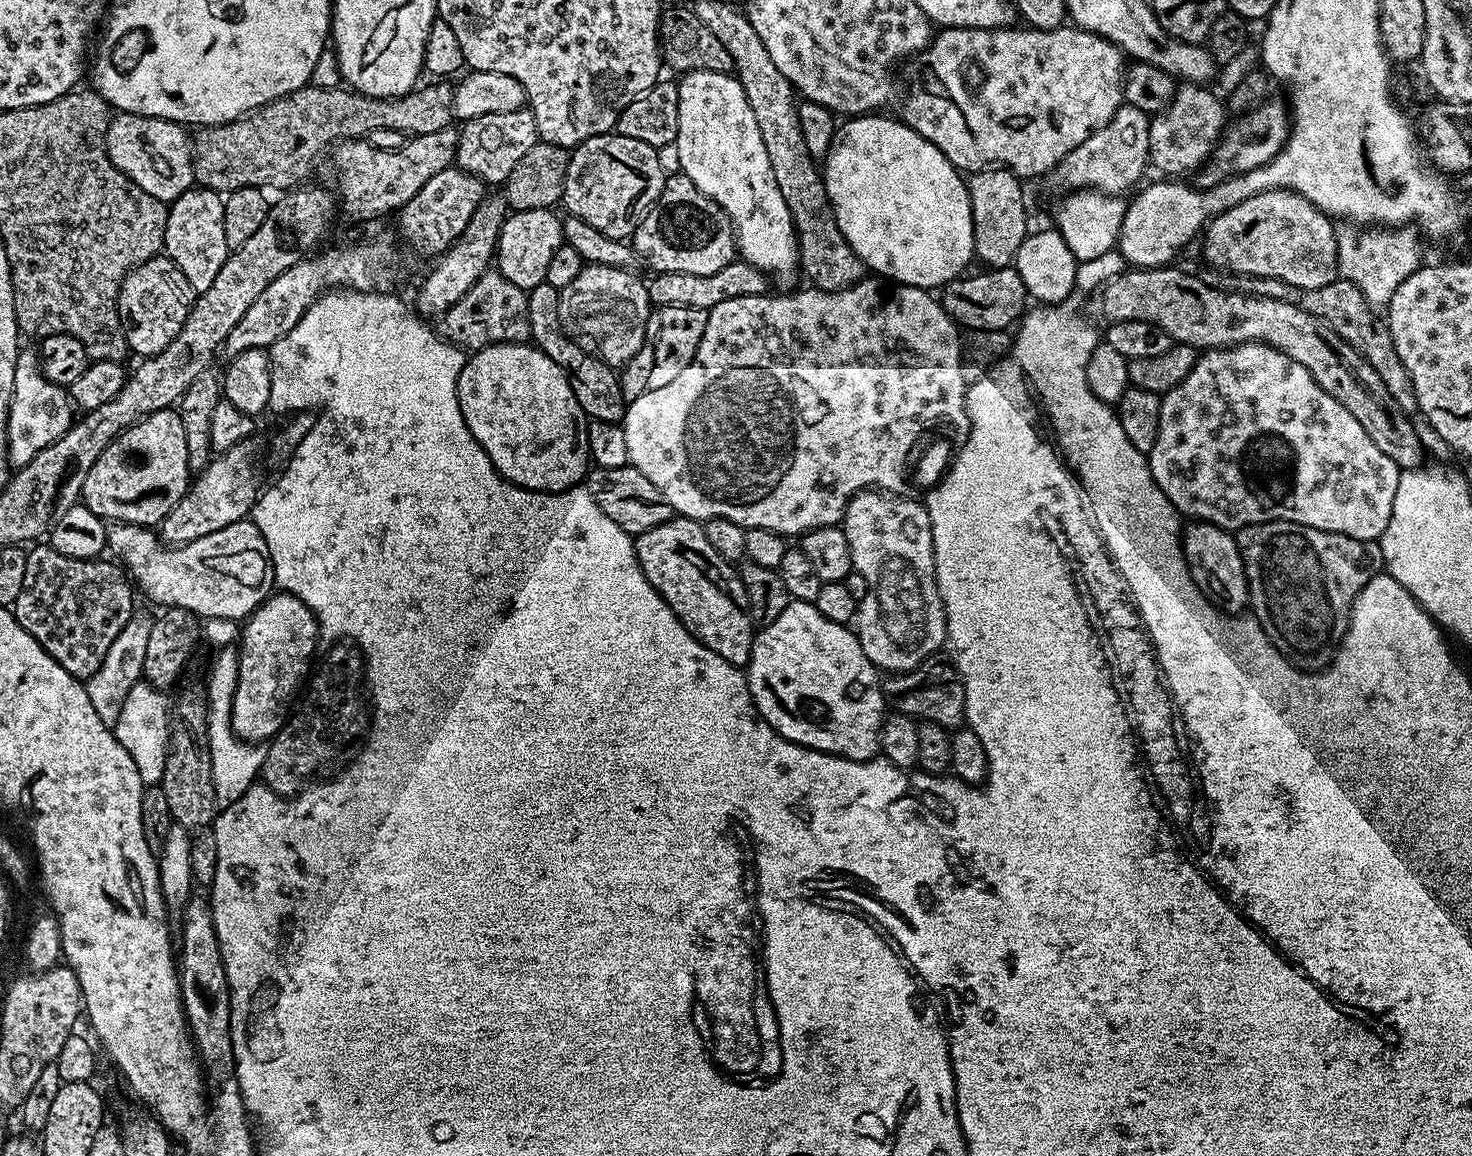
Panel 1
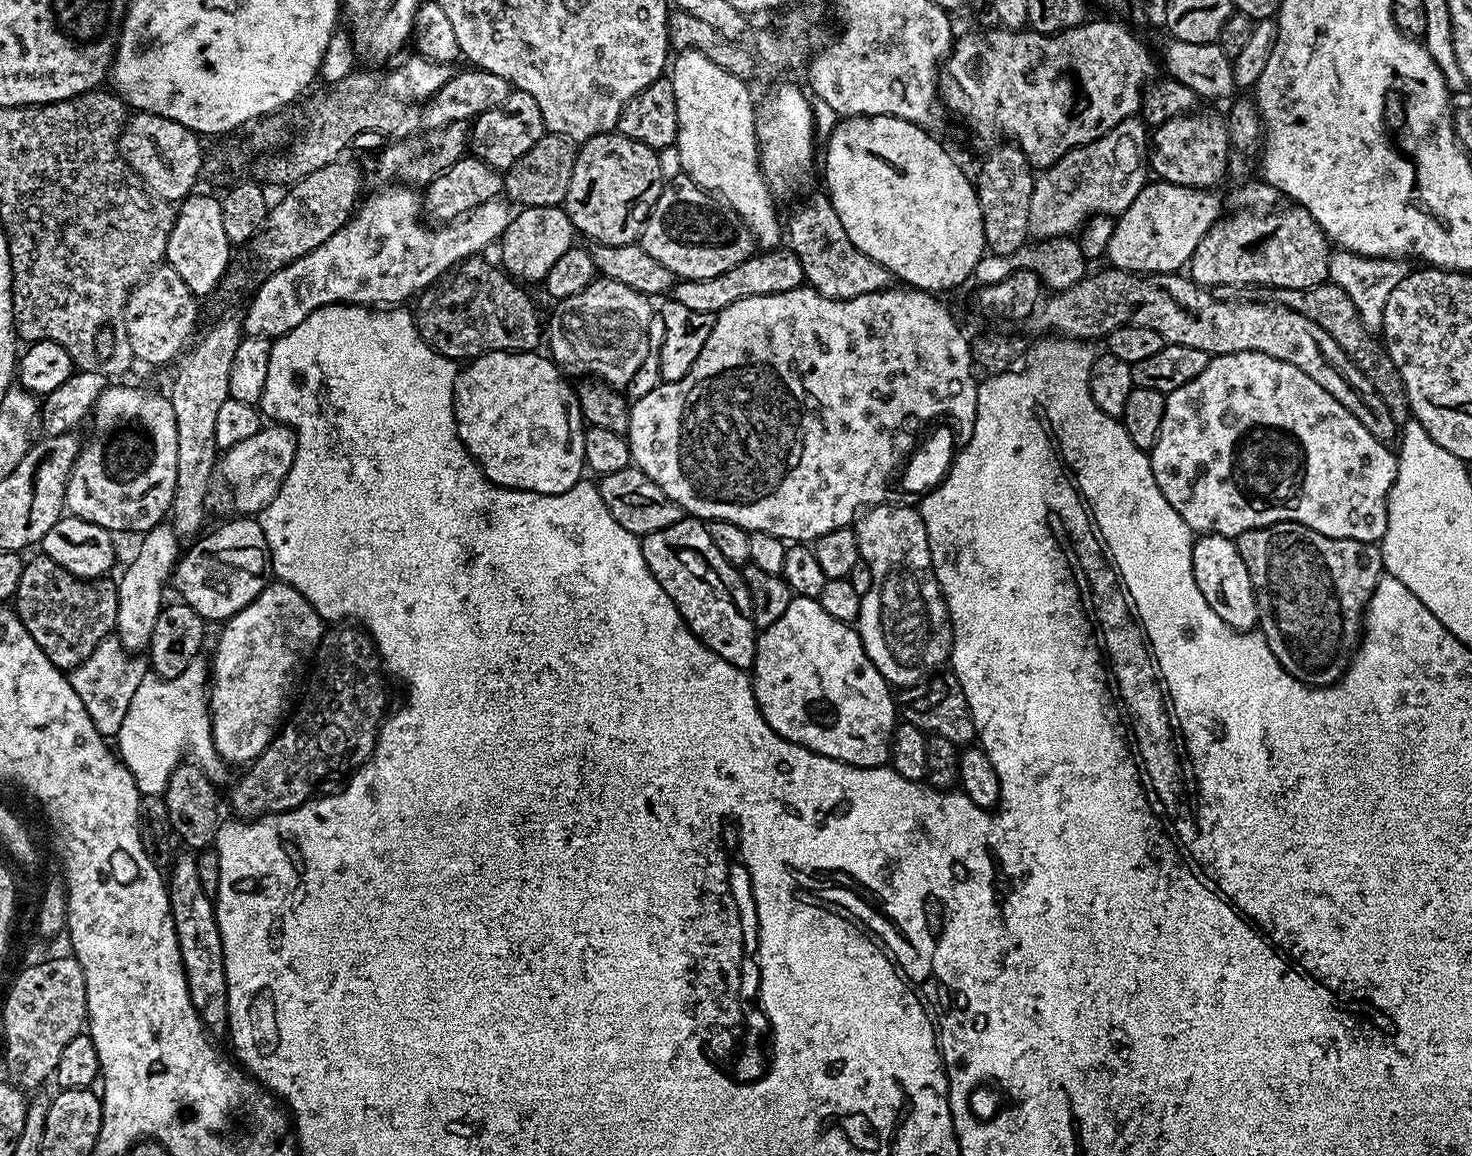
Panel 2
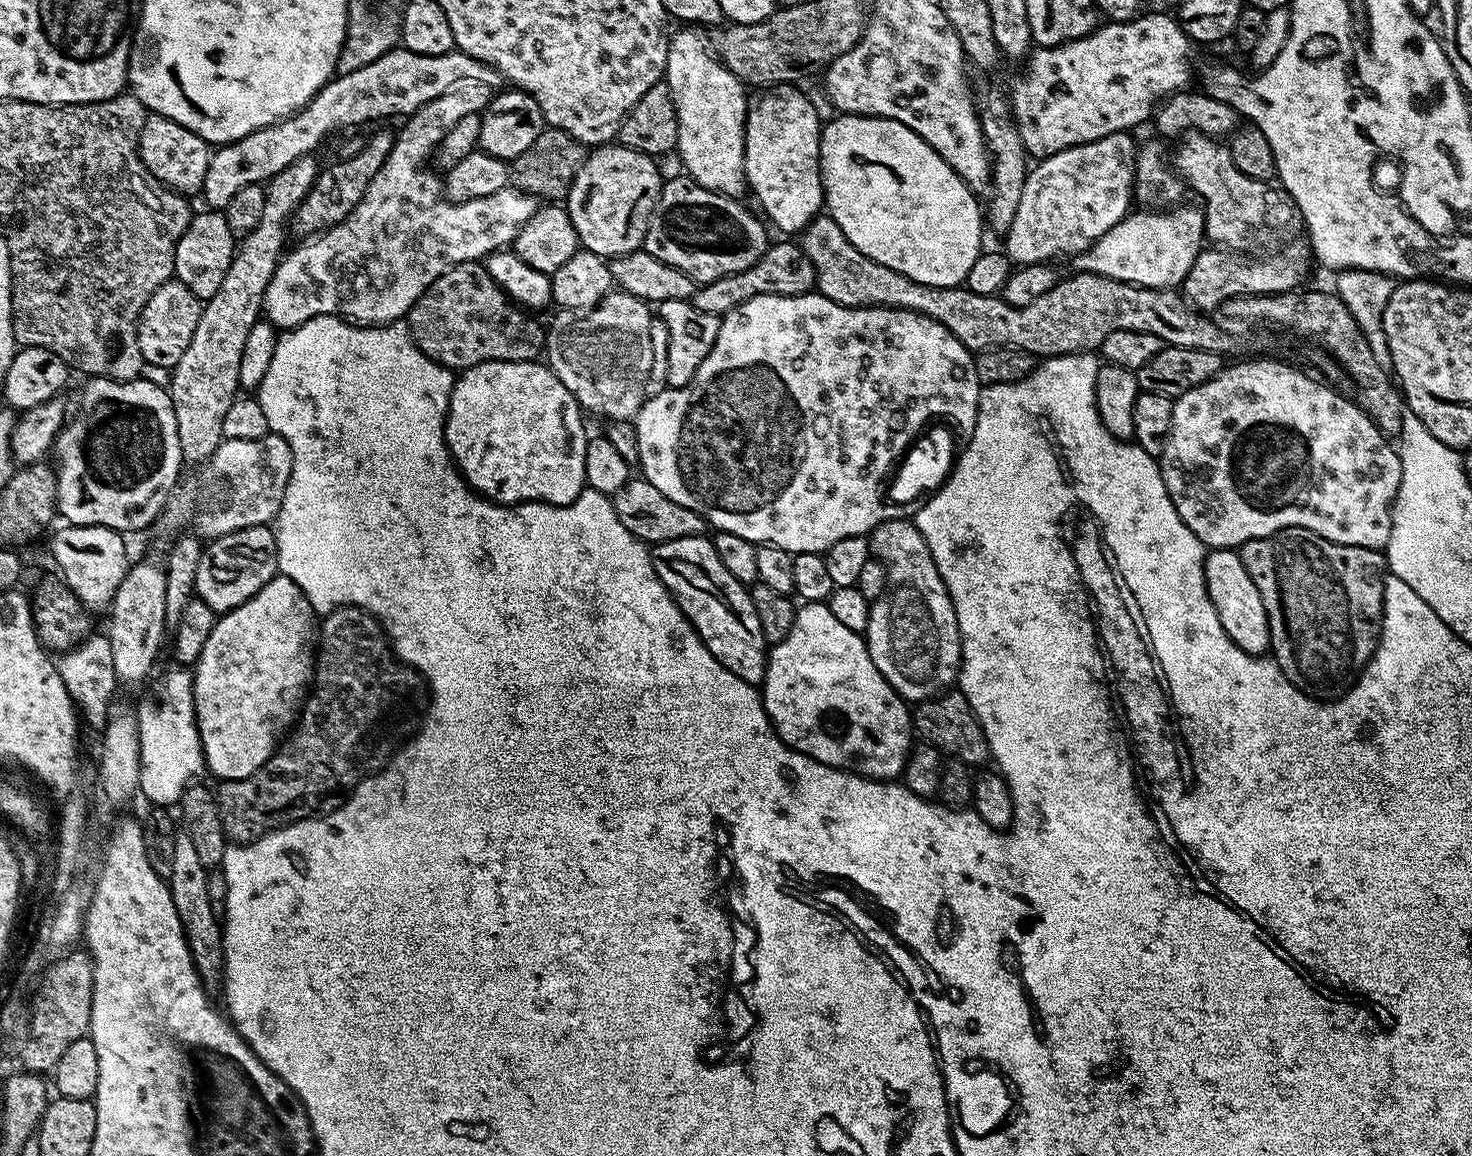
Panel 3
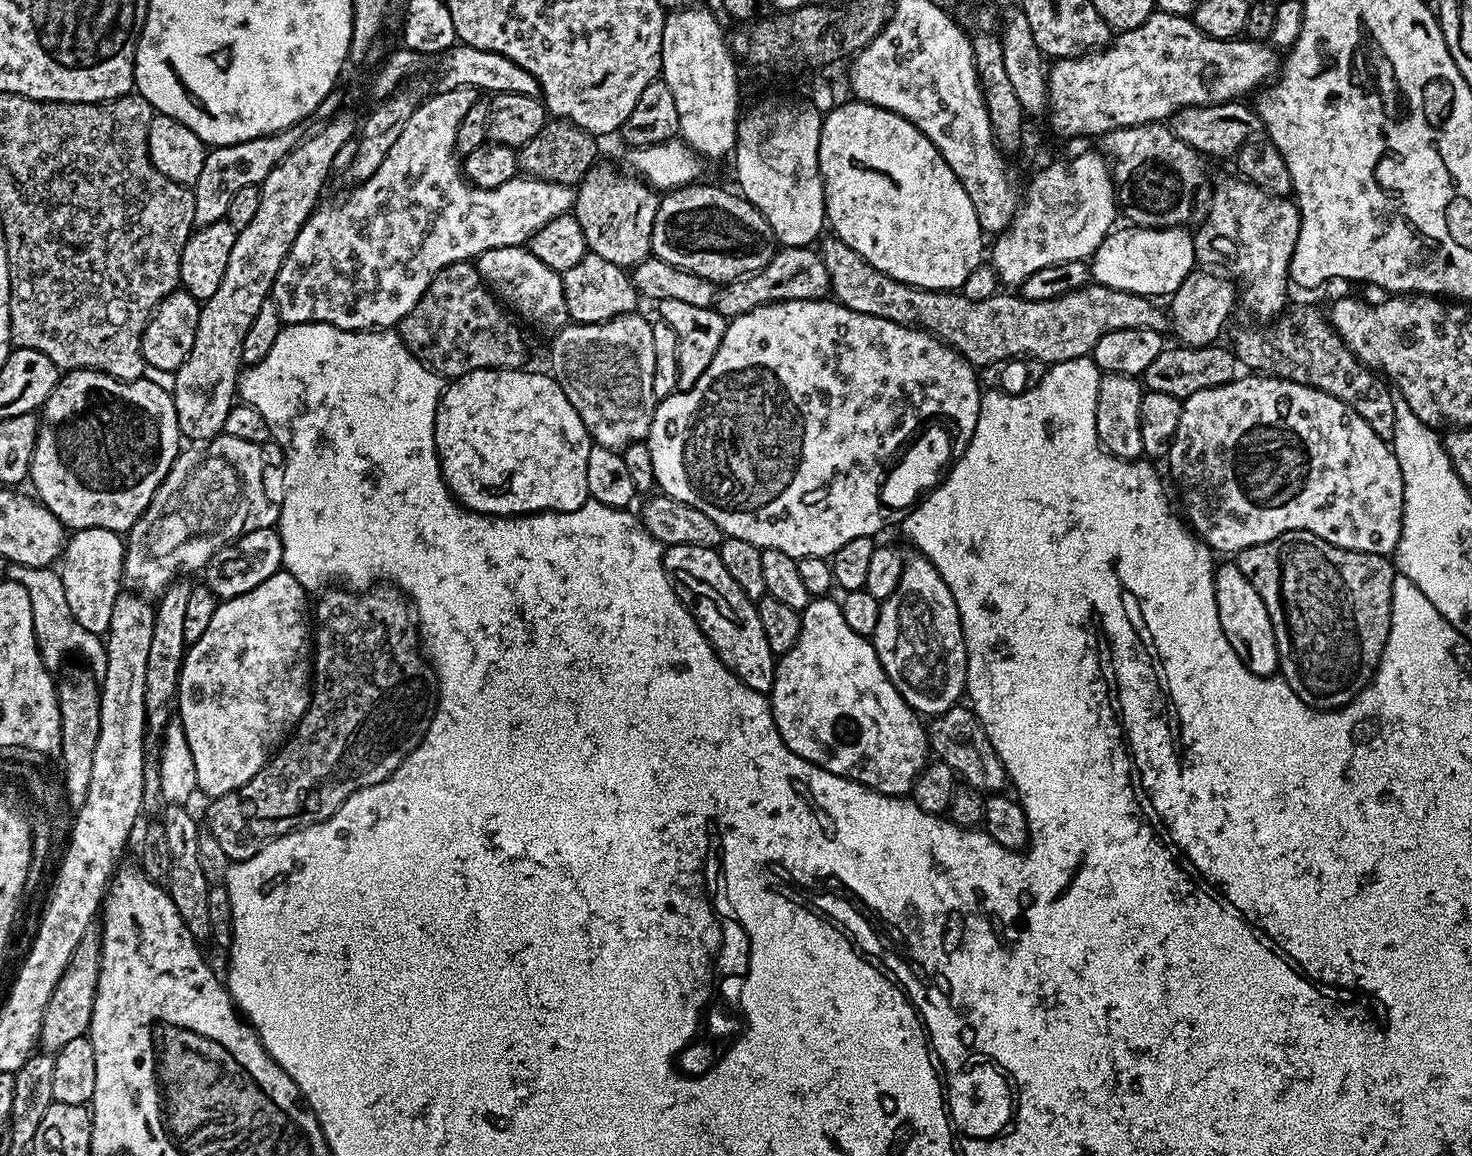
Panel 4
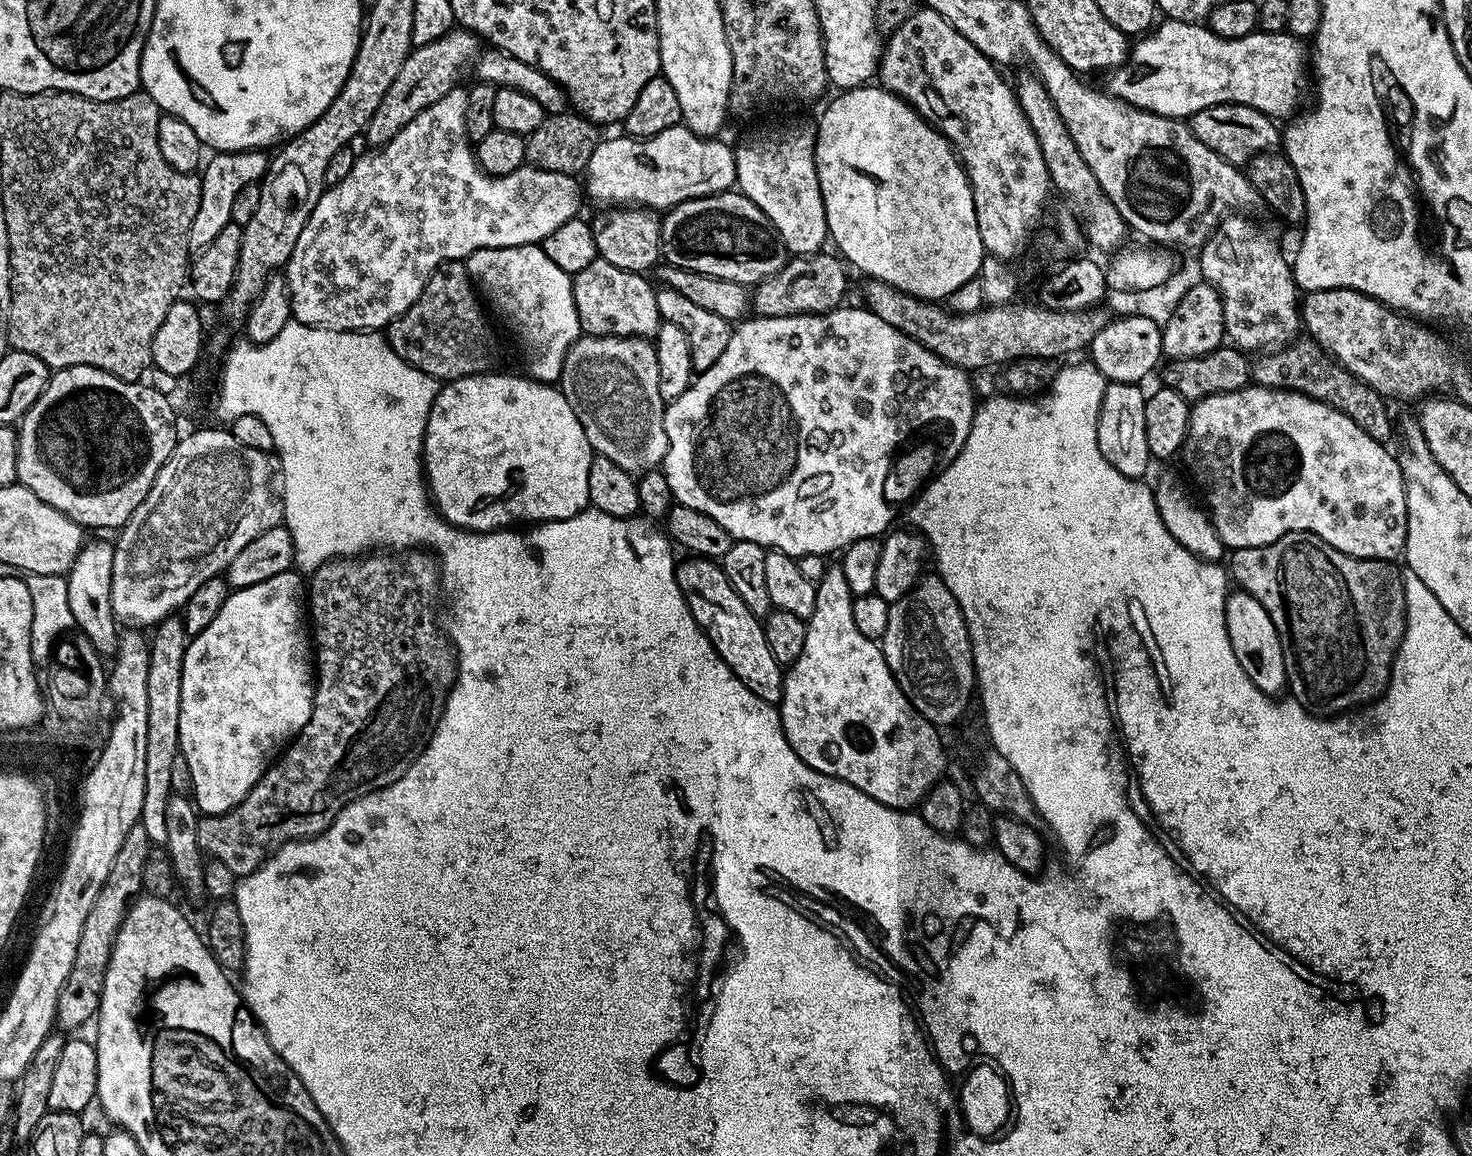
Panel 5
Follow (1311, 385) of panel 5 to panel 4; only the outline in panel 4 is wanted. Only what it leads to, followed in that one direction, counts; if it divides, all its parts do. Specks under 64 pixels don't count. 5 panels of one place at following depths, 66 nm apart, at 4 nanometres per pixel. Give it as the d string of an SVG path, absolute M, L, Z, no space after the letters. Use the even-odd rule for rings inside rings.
M1312 304L1291 308L1275 322L1269 323L1265 332L1259 332L1256 328L1238 329L1230 341L1237 361L1243 367L1245 364L1249 373L1305 384L1346 402L1359 416L1366 418L1370 430L1374 430L1378 438L1391 441L1394 434L1394 402L1397 399L1393 389L1367 364L1357 360L1344 344L1344 339L1332 328L1325 309L1323 312Z

